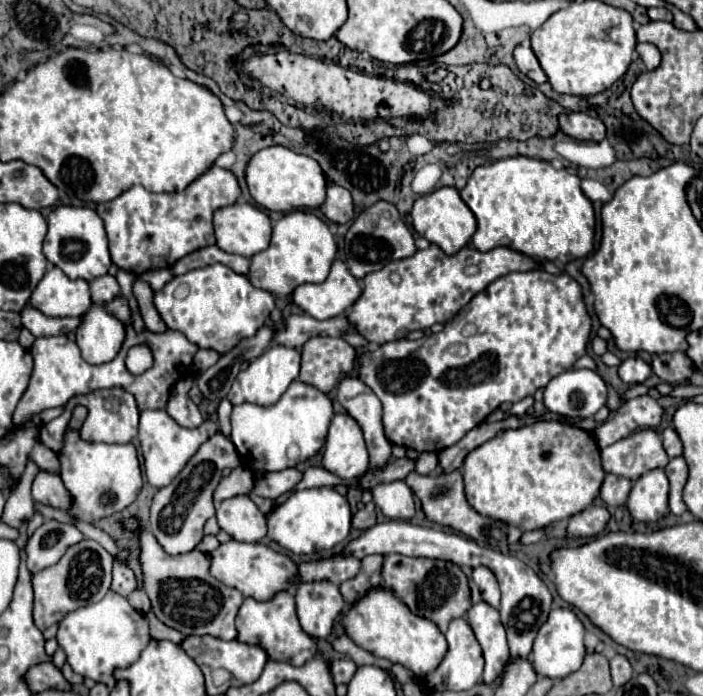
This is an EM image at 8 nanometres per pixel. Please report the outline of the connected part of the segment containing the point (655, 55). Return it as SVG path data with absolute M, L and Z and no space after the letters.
M637 43L637 53L647 69L655 69L661 63L661 53L653 43Z

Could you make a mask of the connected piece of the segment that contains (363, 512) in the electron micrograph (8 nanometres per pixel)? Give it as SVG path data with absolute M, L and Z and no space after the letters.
M367 503L363 509L359 509L353 519L351 519L351 527L353 529L359 529L359 531L365 531L369 527L373 527L377 521L375 521L375 503Z

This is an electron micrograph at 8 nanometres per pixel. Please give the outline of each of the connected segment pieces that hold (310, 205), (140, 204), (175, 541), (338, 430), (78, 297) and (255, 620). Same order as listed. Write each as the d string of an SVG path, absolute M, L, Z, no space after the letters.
M267 147L255 153L247 165L247 187L251 197L269 211L289 213L295 209L315 209L327 199L327 179L319 163L307 155L299 155L287 147Z
M213 165L185 191L151 193L141 185L135 185L113 201L99 203L97 213L105 223L113 263L119 269L141 275L151 269L171 267L177 259L199 251L201 247L215 245L213 213L233 205L239 197L241 189L237 177L231 171Z
M217 433L209 441L205 441L197 453L187 461L185 469L175 477L175 481L163 489L159 489L151 503L151 533L159 541L159 545L171 553L181 555L189 553L197 547L197 543L203 539L203 525L209 517L215 515L213 507L213 491L221 481L221 471L225 467L233 469L239 465L239 455L233 447L233 443Z
M337 413L329 427L329 443L323 449L323 467L343 479L365 475L369 455L359 423L349 413Z
M51 267L29 303L49 317L81 317L93 301L85 279L69 279L59 267Z
M289 591L275 595L267 603L259 603L251 597L245 599L237 613L235 625L237 625L239 641L265 649L269 653L269 657L275 661L287 661L287 663L293 663L295 667L299 667L299 665L305 665L309 659L313 659L317 653L317 641L301 629L297 613L295 613L295 599Z

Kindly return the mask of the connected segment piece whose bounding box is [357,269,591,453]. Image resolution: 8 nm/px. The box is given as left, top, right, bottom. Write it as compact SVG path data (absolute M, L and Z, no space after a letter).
M533 269L533 271L513 271L507 273L499 279L495 279L493 283L489 283L489 287L485 287L481 293L477 293L451 321L445 323L445 331L423 337L419 341L409 341L409 339L399 339L399 341L391 341L385 345L379 345L375 349L365 351L359 361L357 361L357 375L359 379L373 389L373 393L381 399L383 403L383 425L385 425L385 433L389 437L391 443L395 445L403 445L407 449L413 449L417 453L423 451L443 451L445 447L455 445L461 437L465 437L473 427L477 427L479 423L483 423L487 419L489 413L493 413L501 403L517 403L529 395L535 395L537 389L545 387L555 375L569 371L573 367L573 363L583 357L587 353L587 343L591 339L591 315L587 311L587 305L583 301L583 291L581 285L567 273L561 275L551 275L547 271L541 269Z

